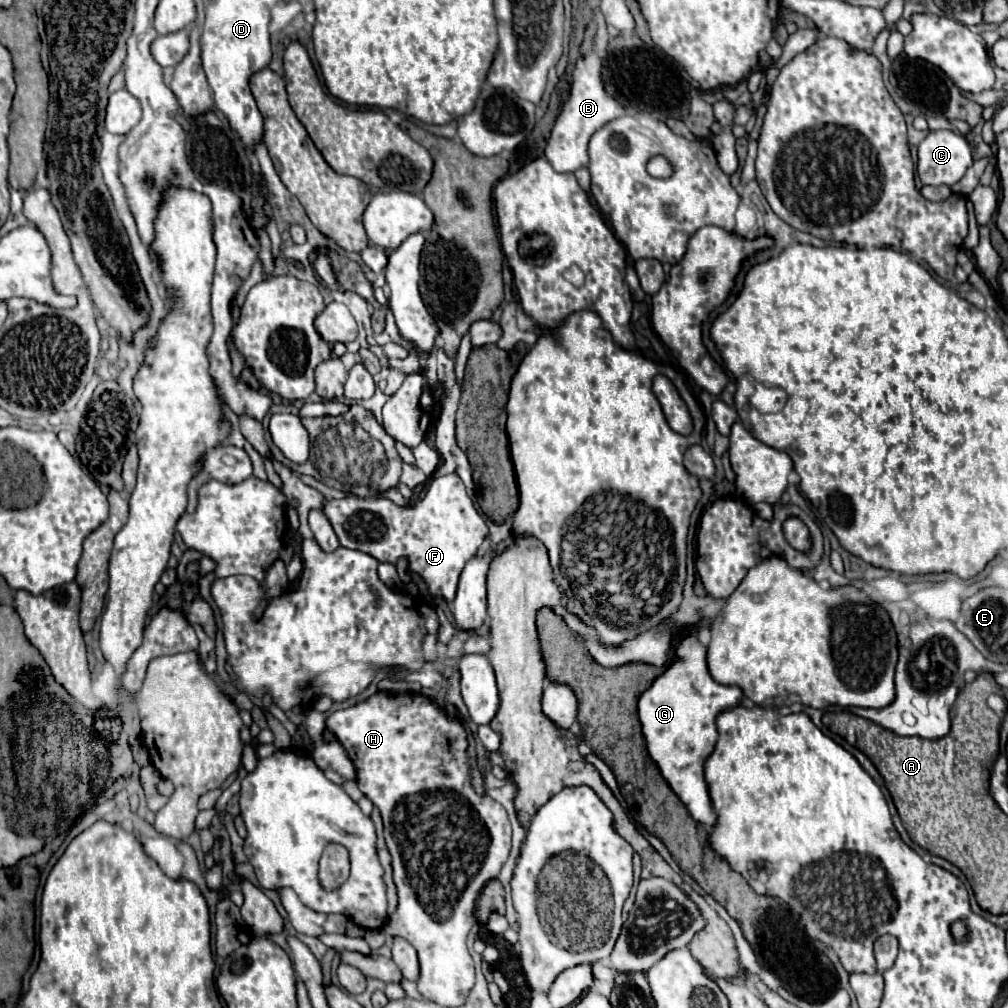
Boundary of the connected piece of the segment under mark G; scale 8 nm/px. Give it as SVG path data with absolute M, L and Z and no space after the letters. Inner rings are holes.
M684 635L678 639L674 661L638 699L640 723L650 757L656 761L662 777L686 805L694 821L706 825L708 829L716 827L718 815L712 807L704 779L704 761L712 755L718 741L716 715L738 705L740 699L742 689L720 685L712 679L706 667L706 647L696 635Z

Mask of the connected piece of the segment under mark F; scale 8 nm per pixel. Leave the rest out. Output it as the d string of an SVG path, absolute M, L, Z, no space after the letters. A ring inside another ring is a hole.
M458 475L432 479L426 495L414 506L394 505L384 497L362 499L350 495L326 501L322 511L334 527L342 547L360 549L378 561L390 563L396 563L402 555L406 555L411 560L411 572L420 573L428 583L430 593L442 595L446 601L454 599L458 577L466 561L476 555L488 535L488 527L474 509L474 503Z

